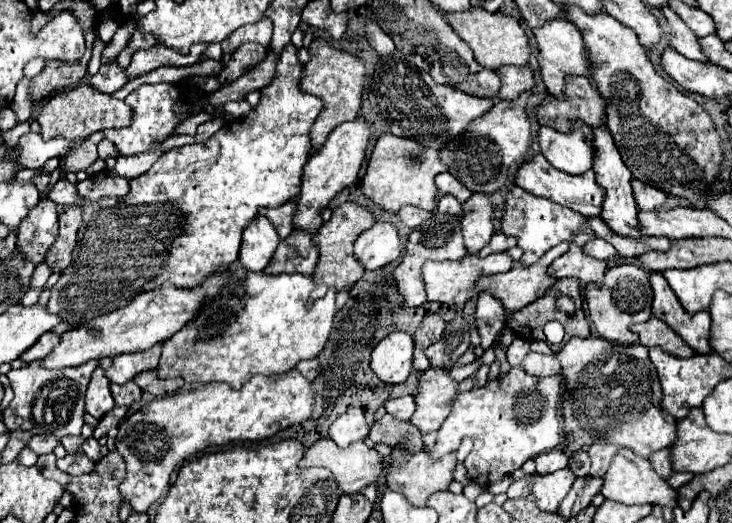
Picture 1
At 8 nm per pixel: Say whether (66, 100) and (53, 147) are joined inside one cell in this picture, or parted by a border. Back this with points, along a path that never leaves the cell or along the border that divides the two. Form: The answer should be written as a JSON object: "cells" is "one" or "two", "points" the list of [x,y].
{"cells":"two","points":[[40,133],[42,135],[42,138],[46,140],[52,138],[65,139],[66,147],[64,148],[62,154]]}

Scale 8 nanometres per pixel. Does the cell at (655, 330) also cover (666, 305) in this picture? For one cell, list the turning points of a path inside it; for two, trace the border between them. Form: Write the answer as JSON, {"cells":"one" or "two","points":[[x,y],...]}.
{"cells":"two","points":[[652,316],[657,317],[657,319],[664,321],[669,327],[672,327],[676,334],[679,334],[683,341],[686,341],[696,353]]}

